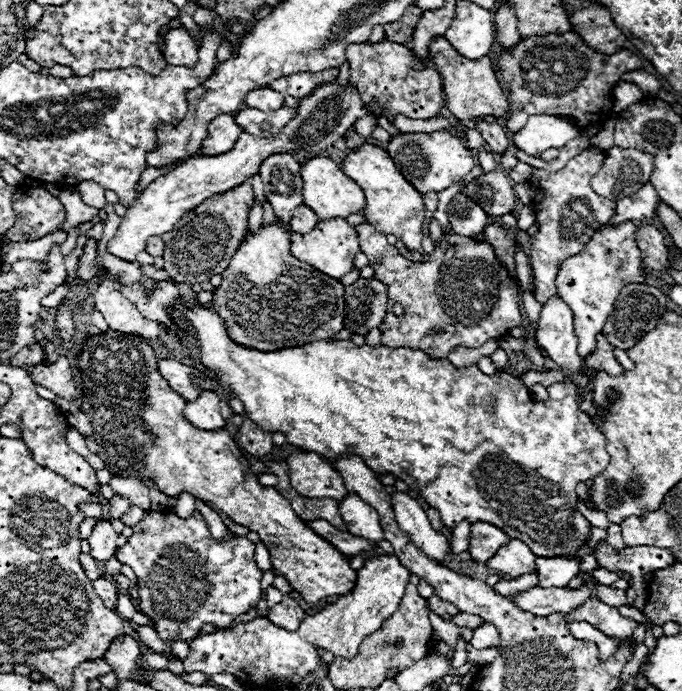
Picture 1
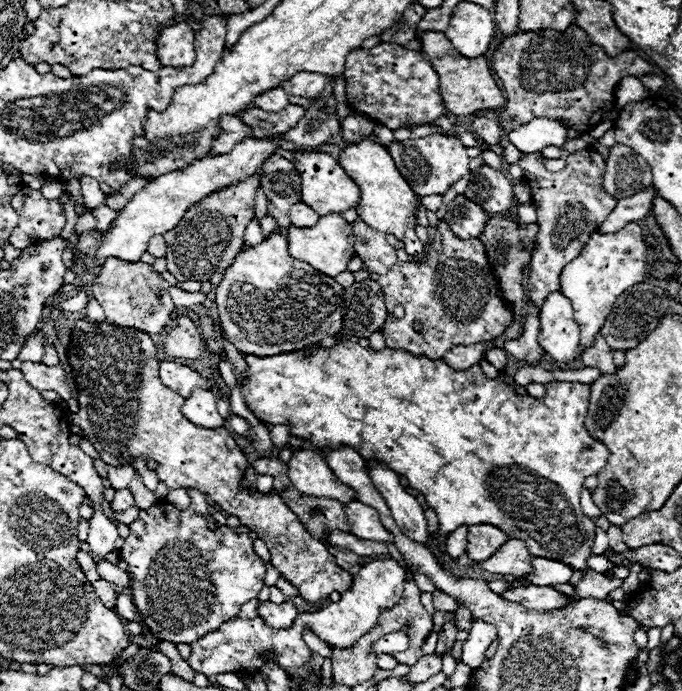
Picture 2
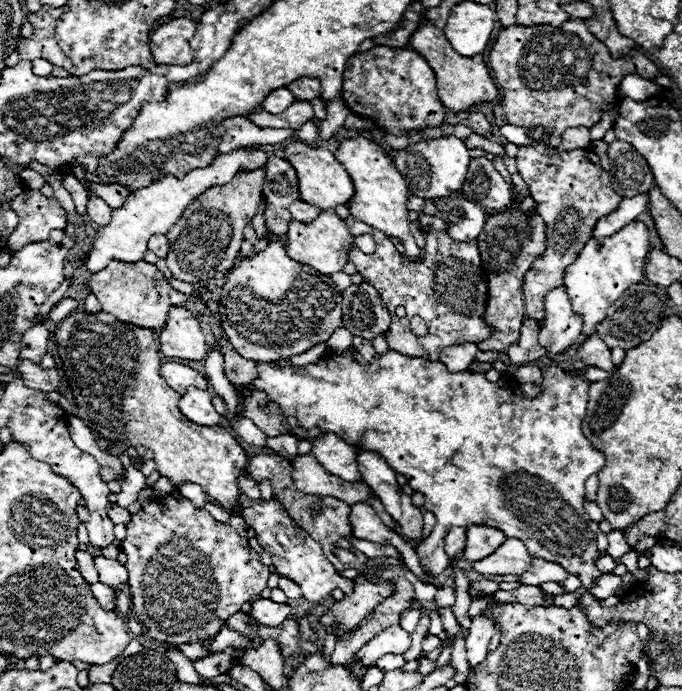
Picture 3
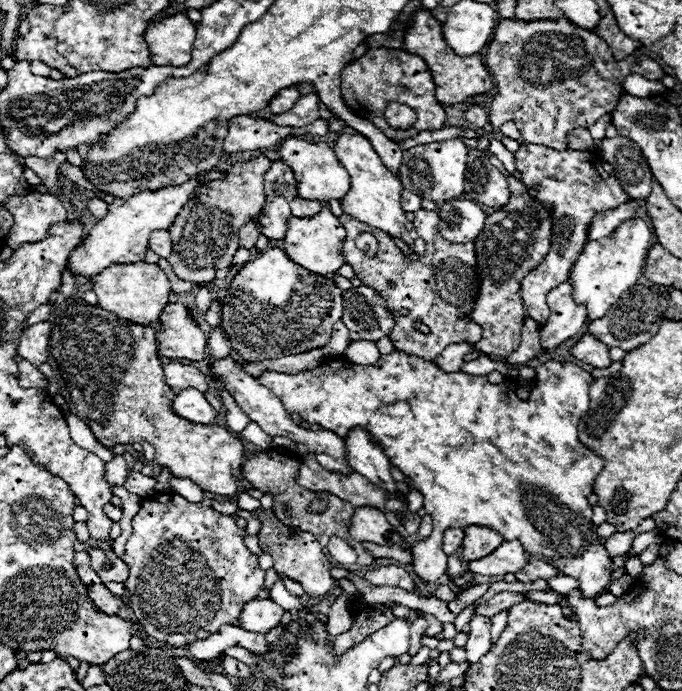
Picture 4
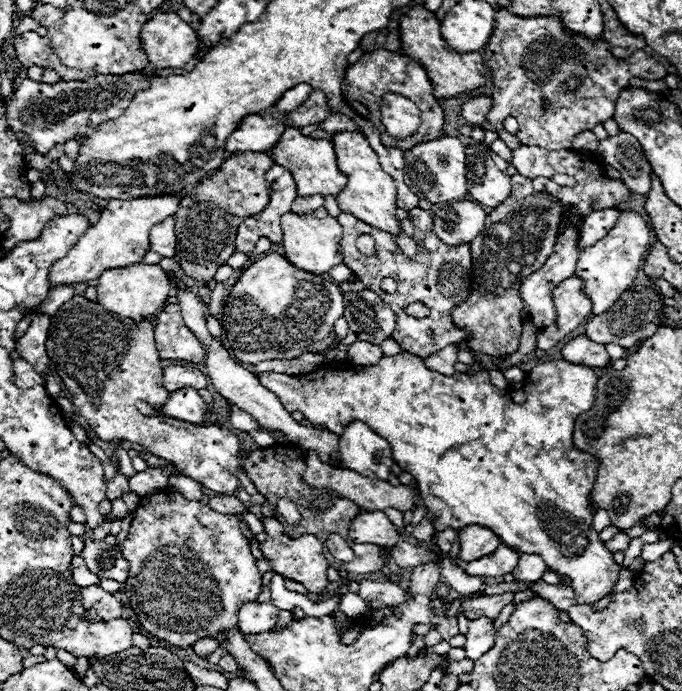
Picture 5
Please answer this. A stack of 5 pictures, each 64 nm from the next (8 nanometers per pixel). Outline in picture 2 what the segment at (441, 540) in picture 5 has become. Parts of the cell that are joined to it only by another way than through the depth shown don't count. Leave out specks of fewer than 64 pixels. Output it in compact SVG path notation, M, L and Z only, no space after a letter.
M462 524L458 526L456 530L452 530L446 538L446 552L452 556L452 558L458 558L460 554L466 552L466 546L468 546L468 526Z

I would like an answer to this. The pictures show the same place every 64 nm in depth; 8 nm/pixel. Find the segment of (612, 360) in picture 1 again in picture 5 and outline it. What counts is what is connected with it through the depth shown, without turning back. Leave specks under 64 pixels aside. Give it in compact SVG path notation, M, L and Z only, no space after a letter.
M580 334L578 338L570 340L562 348L562 358L580 366L592 366L592 368L604 368L610 362L610 356L602 344L592 342L588 336Z

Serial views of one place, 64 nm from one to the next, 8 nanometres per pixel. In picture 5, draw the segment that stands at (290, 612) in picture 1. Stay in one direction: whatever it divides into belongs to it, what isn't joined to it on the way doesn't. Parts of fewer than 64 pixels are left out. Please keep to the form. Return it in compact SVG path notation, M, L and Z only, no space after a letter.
M270 600L268 602L248 602L242 606L238 614L238 626L244 634L260 634L268 632L278 622L280 608L276 608Z

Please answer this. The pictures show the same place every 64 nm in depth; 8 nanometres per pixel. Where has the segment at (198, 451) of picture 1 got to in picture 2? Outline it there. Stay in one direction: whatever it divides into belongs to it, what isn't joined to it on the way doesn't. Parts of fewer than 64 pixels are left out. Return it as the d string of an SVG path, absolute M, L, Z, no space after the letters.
M76 320L72 324L72 346L68 350L68 364L72 366L72 378L78 388L78 414L70 414L70 422L76 424L84 438L96 448L100 458L110 466L124 466L124 460L132 460L134 456L144 456L146 460L156 462L156 476L160 482L166 484L168 490L176 488L196 488L200 490L208 500L212 500L222 512L228 516L236 516L242 524L246 524L252 532L258 534L260 540L266 542L270 550L270 562L272 566L292 584L298 588L300 596L306 602L318 602L332 592L346 592L352 588L354 576L340 568L334 560L334 556L328 552L328 548L310 536L310 532L298 522L298 516L284 504L284 500L274 494L250 494L242 488L242 476L250 466L245 455L234 442L232 434L226 428L200 428L188 422L182 416L184 398L170 390L158 376L158 358L156 358L156 346L152 338L144 332L112 326L108 322L104 324L92 324L86 320Z

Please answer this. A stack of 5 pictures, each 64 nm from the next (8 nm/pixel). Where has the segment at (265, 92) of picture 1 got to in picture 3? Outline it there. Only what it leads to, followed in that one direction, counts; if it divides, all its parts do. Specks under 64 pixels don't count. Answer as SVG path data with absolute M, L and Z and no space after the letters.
M278 88L278 90L272 90L264 102L262 102L262 108L270 114L280 114L282 110L286 110L290 104L294 102L294 94L290 94L290 90L286 88Z

